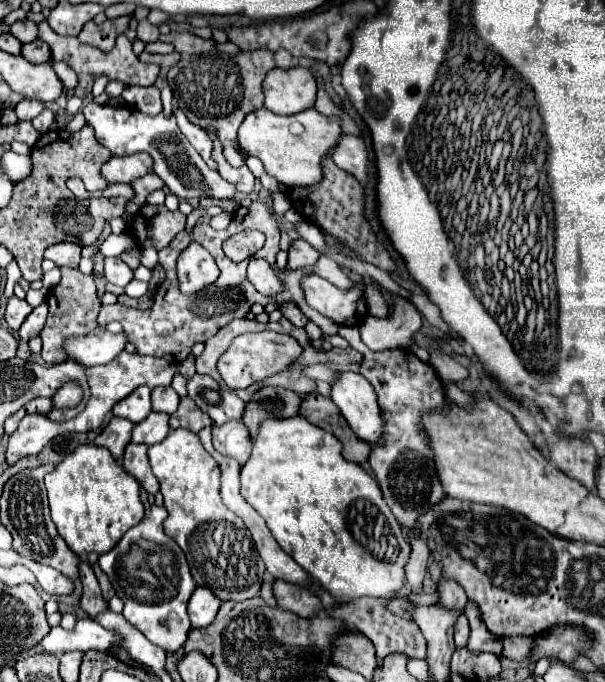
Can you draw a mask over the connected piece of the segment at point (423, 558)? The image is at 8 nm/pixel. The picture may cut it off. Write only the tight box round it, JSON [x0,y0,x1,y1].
[404,538,430,596]

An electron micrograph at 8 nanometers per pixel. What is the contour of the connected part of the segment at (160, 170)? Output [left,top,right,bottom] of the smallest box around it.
[82,102,234,200]

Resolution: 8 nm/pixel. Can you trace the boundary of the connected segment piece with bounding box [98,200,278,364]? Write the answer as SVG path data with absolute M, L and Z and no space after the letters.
M254 200L252 206L248 208L248 214L244 216L244 208L242 208L242 220L238 220L238 216L234 216L226 230L220 230L220 232L212 230L206 222L200 222L200 224L196 224L192 228L190 240L202 244L214 256L214 260L216 260L216 264L220 268L220 278L216 280L214 286L210 286L210 294L196 294L192 298L186 298L184 294L180 294L176 290L174 268L164 268L166 270L166 278L154 292L152 308L136 310L136 308L126 308L122 304L102 306L102 310L98 314L98 324L106 326L108 322L116 320L116 322L120 322L124 326L128 342L132 342L136 346L138 354L170 358L174 364L180 364L190 354L190 348L194 346L194 342L208 340L212 334L216 334L216 330L220 330L222 326L226 326L234 318L244 318L250 312L250 306L254 302L266 304L270 300L268 296L260 294L250 284L250 280L246 278L248 260L232 262L222 252L224 240L228 240L232 234L238 234L238 232L248 230L248 228L260 230L266 236L266 244L264 244L264 248L260 248L256 252L256 258L264 258L270 264L274 264L274 258L276 258L276 252L278 252L278 224L276 224L272 212L268 210L268 206L264 202L260 202L260 200Z

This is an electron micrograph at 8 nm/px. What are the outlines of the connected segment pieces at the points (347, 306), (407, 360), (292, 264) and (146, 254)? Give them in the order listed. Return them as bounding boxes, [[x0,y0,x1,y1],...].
[[300,274,368,326],[360,346,446,536],[288,240,318,270],[142,246,160,270]]

